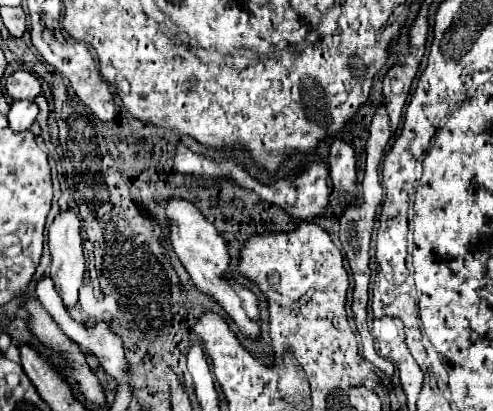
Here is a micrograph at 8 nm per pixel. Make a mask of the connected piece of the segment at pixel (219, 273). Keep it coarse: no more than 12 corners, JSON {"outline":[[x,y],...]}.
{"outline":[[170,200],[172,248],[198,292],[260,338],[258,296],[226,276],[220,232]]}

